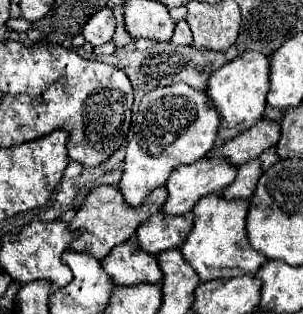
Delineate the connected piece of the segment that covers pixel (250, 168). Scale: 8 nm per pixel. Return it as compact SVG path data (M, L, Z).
M258 159L240 165L236 179L222 191L222 195L226 199L250 199L254 189L256 189L256 181L260 175L262 175L262 169L260 169Z

